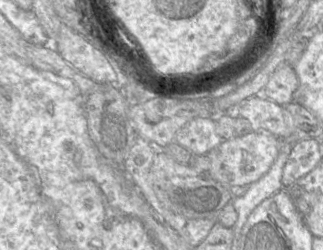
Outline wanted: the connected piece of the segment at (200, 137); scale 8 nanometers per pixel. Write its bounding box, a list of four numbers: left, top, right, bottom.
[174,117,223,155]

